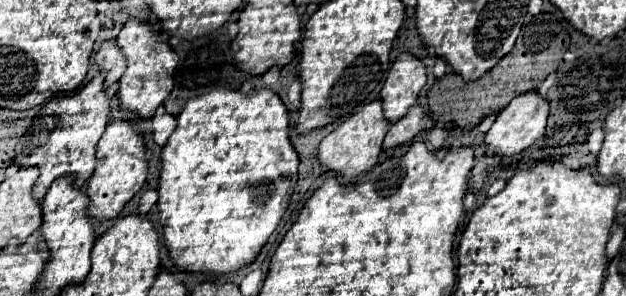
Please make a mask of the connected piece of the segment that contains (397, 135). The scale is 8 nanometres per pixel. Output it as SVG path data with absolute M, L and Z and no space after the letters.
M420 104L412 106L410 112L396 124L390 126L386 138L384 138L384 148L390 150L390 148L396 148L396 146L402 146L402 144L410 144L416 134L420 132L420 120L424 116L424 110Z

